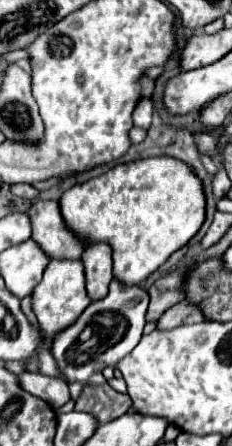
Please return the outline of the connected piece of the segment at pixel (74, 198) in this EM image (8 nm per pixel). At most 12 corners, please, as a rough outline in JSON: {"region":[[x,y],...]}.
{"region":[[172,156],[118,164],[62,194],[68,228],[110,242],[144,282],[206,220]]}

